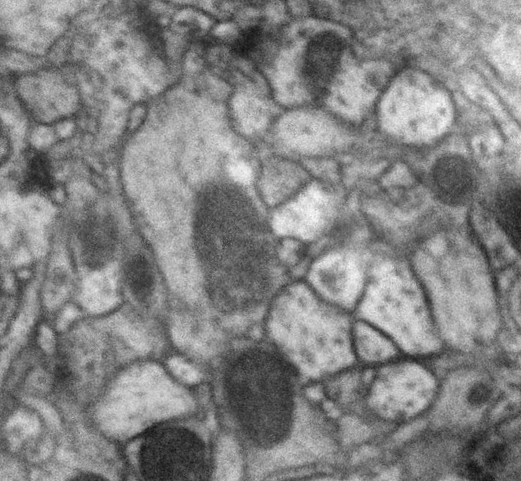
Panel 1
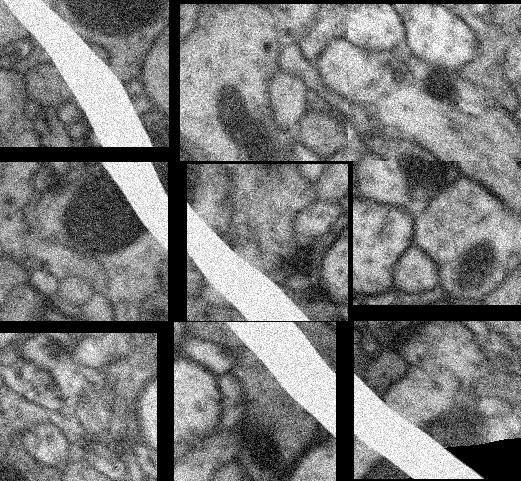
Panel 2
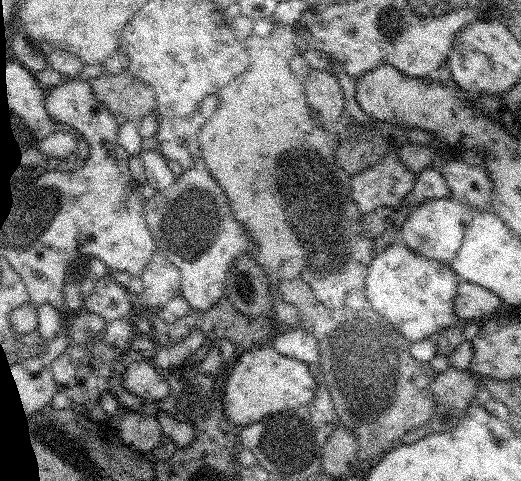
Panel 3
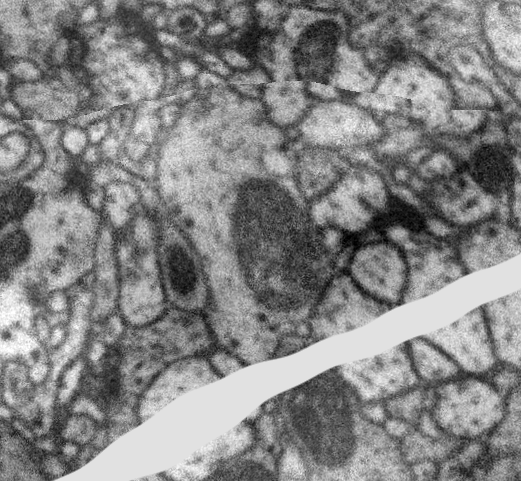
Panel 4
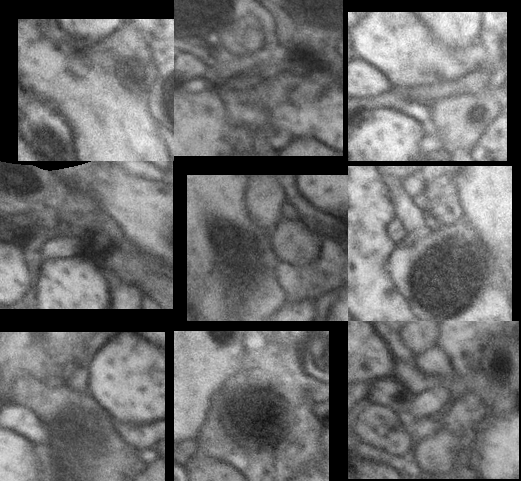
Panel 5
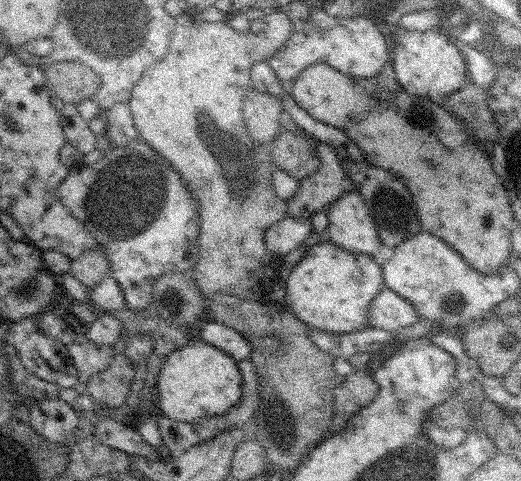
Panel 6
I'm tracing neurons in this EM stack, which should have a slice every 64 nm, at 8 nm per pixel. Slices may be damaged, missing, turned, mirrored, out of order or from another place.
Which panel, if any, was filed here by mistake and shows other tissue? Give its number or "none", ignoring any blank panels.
none

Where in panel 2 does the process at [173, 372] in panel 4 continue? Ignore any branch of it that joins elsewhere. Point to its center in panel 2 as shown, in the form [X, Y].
[181, 402]

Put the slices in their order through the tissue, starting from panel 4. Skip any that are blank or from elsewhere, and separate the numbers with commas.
4, 1, 3, 5, 6, 2

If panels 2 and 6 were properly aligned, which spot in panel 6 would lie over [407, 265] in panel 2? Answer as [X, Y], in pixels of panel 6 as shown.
[382, 305]

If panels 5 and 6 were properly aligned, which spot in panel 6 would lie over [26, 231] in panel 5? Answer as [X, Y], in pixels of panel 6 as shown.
[382, 6]

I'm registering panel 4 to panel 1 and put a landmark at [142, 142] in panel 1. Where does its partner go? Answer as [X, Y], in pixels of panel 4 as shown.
[176, 138]

